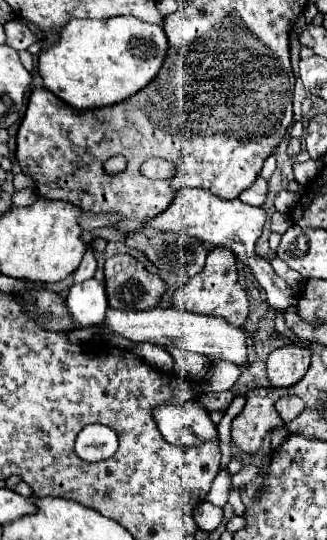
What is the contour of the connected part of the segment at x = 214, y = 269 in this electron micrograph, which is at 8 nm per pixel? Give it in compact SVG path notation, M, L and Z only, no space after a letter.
M215 248L207 254L205 268L195 274L185 286L181 286L171 302L187 312L195 314L213 314L213 316L223 316L235 326L243 326L247 310L249 310L249 300L245 296L245 290L237 282L237 270L235 270L235 256L227 248Z

